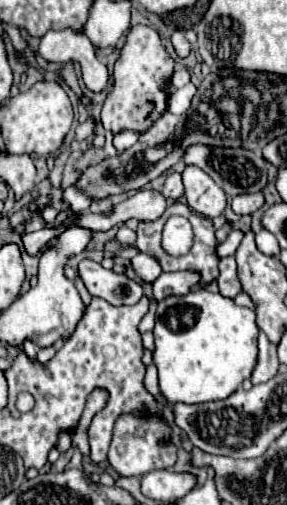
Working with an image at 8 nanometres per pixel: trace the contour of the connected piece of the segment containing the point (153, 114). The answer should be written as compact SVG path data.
M138 24L132 26L126 34L126 42L120 48L120 54L112 70L112 88L108 90L106 102L102 106L100 122L104 130L114 134L132 130L136 134L146 132L166 110L168 92L166 84L174 74L174 58L164 48L158 32L150 26Z

